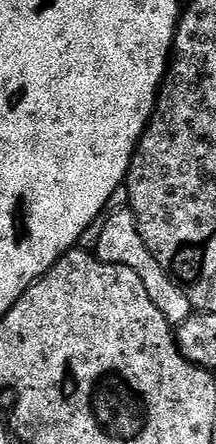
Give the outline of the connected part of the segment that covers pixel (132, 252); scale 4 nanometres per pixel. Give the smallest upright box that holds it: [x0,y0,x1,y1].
[96,208,196,325]

